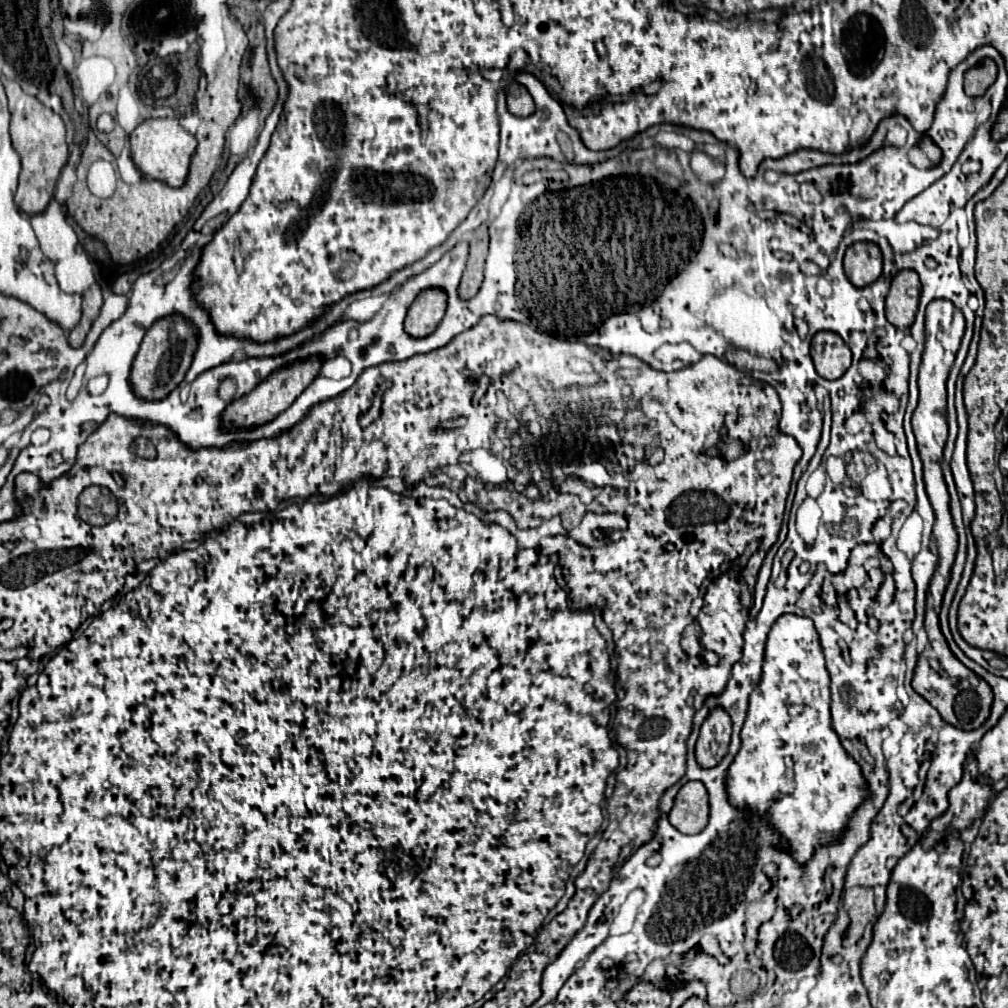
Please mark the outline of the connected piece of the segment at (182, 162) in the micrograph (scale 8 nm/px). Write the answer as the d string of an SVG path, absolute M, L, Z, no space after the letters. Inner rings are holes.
M146 119L130 135L132 161L140 169L140 173L144 177L162 181L170 187L182 187L186 183L196 147L198 147L196 137L188 133L178 123L178 119Z

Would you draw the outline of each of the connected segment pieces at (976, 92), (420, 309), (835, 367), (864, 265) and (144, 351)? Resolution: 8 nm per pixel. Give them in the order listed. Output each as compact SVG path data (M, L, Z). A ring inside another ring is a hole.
M984 59L978 67L970 69L964 75L964 91L970 97L980 97L994 81L996 81L996 63L992 59Z
M428 289L416 297L412 307L408 309L404 327L410 337L422 339L436 331L446 311L446 295L438 289Z
M834 331L816 333L812 339L810 355L814 361L816 373L828 381L840 379L852 363L852 353L848 345Z
M854 243L844 255L844 271L854 287L866 287L882 275L882 253L874 243Z
M172 315L172 317L156 321L146 331L140 351L132 363L130 385L134 387L134 393L140 399L150 399L150 401L166 399L182 383L182 379L192 363L194 349L196 349L194 327L190 323L186 323L180 315Z

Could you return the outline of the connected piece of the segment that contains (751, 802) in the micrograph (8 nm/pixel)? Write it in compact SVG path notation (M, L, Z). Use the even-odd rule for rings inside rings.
M780 615L770 629L764 651L762 677L750 693L746 723L742 727L742 747L728 769L728 799L736 807L750 807L766 815L778 833L788 841L798 863L812 857L818 845L828 845L838 839L846 827L846 819L868 795L860 765L848 757L832 729L830 719L830 675L824 665L824 655L814 621L804 615Z

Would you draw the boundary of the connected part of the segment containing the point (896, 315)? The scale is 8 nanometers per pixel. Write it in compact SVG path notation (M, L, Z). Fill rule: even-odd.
M900 271L892 279L892 287L886 297L886 319L898 329L912 327L918 309L918 299L920 299L918 273Z

